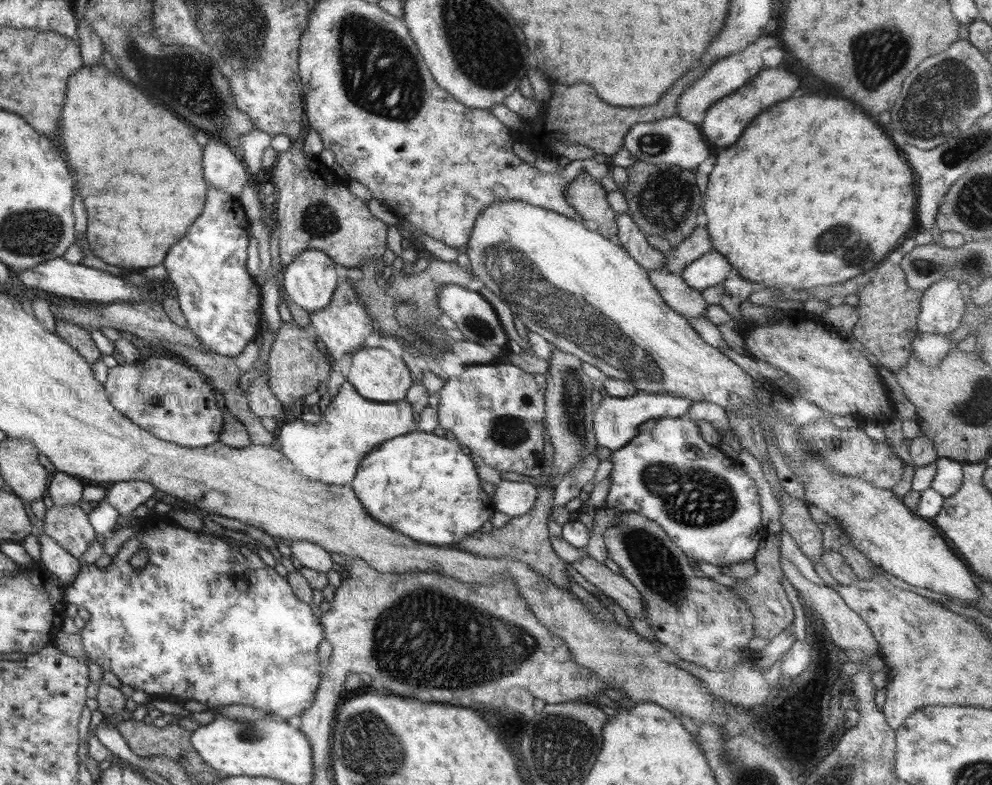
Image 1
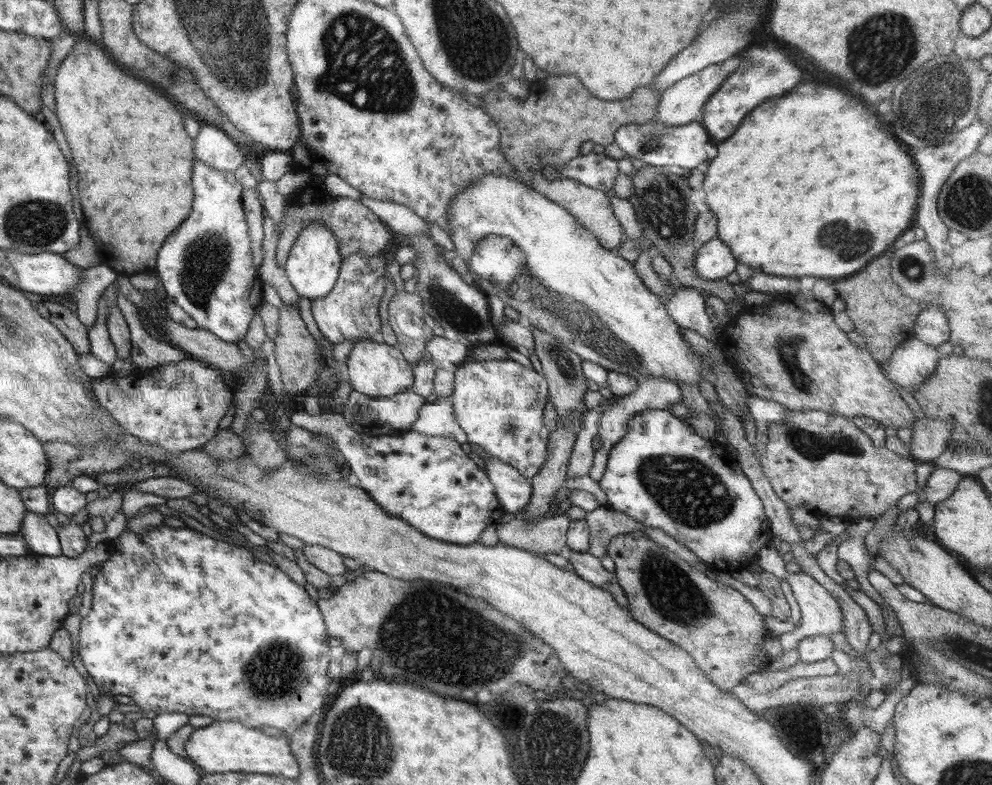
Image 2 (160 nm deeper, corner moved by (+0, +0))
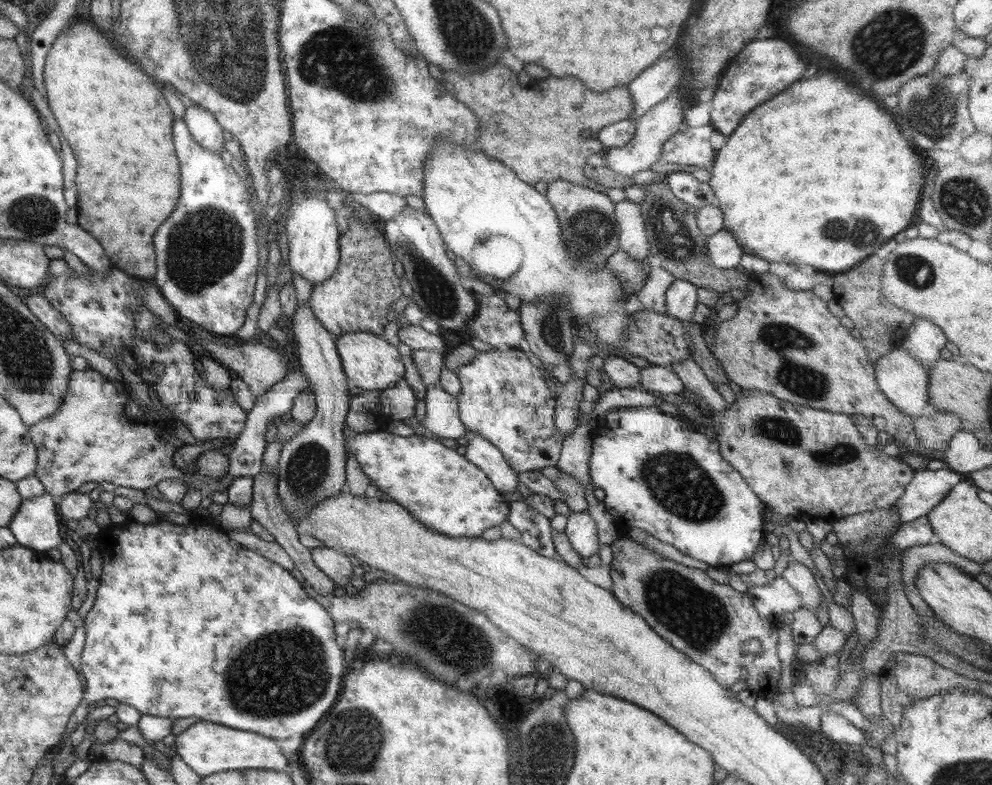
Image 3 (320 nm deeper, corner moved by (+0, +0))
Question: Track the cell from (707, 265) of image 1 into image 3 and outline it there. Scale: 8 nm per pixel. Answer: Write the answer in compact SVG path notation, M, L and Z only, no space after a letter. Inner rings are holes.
M723 229L707 238L707 253L715 267L736 269L745 252L736 238Z

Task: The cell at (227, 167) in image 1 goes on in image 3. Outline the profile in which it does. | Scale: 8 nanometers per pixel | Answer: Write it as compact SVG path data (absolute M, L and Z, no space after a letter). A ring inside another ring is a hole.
M198 105L188 106L181 120L186 122L188 129L203 148L222 154L226 144L224 129L208 110Z

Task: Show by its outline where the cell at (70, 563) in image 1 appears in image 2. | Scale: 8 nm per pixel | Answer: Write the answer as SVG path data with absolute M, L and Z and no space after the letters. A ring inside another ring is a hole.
M27 512L22 524L21 537L34 553L44 556L60 556L59 533L46 521L44 515Z

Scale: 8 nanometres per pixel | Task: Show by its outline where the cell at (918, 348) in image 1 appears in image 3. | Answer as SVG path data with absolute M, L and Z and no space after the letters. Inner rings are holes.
M896 347L880 357L873 366L876 382L889 402L900 408L900 412L916 420L926 413L930 405L928 385L929 371L926 371L915 358L912 358L902 347Z

